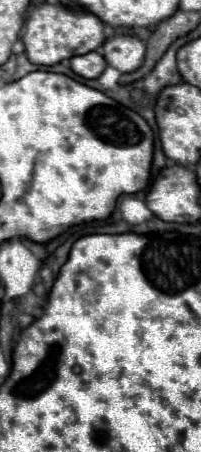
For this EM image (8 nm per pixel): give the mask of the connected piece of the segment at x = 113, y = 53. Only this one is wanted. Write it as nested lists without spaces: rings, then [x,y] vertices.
[[[115,32],[115,36],[107,38],[103,44],[103,56],[109,66],[119,72],[133,72],[143,64],[145,42],[131,32]]]

